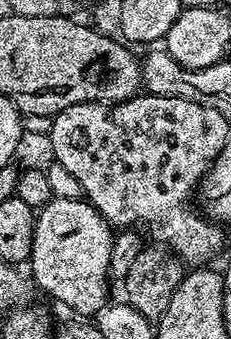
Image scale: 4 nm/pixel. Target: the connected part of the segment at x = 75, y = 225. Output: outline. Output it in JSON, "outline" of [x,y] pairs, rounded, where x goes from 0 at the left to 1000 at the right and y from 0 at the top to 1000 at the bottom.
{"outline":[[[229,581],[156,631],[143,658],[143,737],[126,755],[121,791],[143,791],[143,817],[186,861],[234,876],[264,900],[303,912],[299,923],[355,941],[403,941],[424,917],[476,885],[472,767],[498,687],[468,652],[450,652],[433,622],[364,587],[273,587]]]}

